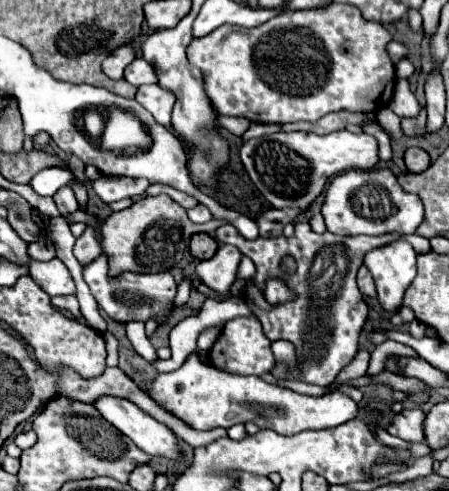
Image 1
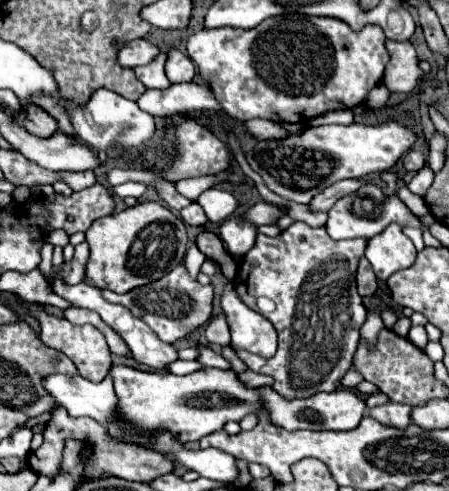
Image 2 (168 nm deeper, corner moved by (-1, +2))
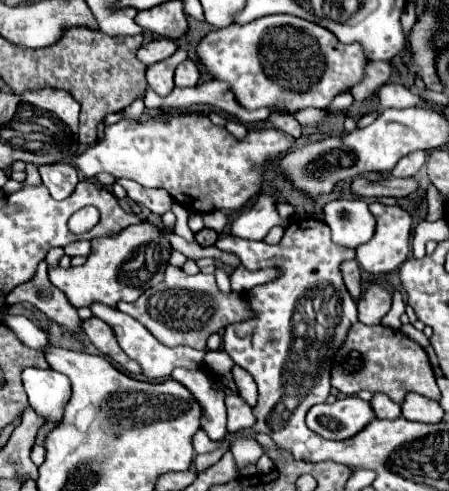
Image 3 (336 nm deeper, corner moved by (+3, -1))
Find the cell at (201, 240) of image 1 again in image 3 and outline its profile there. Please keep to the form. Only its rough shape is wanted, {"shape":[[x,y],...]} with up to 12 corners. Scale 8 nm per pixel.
{"shape":[[202,229],[196,233],[196,241],[202,247],[214,245],[218,233],[214,229]]}

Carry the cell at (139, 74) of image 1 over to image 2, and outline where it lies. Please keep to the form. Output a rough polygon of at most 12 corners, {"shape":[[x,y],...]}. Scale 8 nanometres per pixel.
{"shape":[[166,54],[150,64],[136,66],[136,78],[146,88],[164,90],[170,86],[164,64]]}

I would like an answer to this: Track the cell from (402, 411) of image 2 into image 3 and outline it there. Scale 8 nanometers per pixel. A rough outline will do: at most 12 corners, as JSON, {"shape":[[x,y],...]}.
{"shape":[[384,393],[370,401],[378,419],[396,419],[402,415],[398,403]]}

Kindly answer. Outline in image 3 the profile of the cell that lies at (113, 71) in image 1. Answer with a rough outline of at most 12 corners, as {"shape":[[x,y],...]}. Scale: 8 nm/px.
{"shape":[[154,39],[136,51],[136,59],[152,65],[168,59],[172,39]]}

